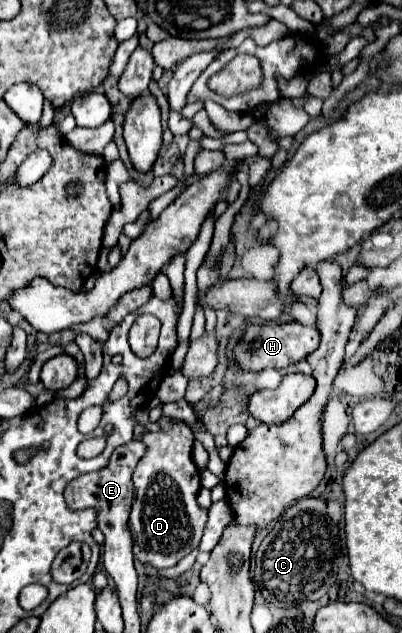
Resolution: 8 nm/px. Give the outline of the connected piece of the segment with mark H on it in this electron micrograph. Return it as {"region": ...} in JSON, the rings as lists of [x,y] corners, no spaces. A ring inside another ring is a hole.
{"region":[[[288,322],[280,326],[246,326],[244,338],[236,344],[234,354],[236,354],[236,364],[242,370],[250,372],[260,372],[264,368],[288,368],[290,364],[306,358],[312,350],[316,350],[320,344],[320,332],[312,326],[302,326],[298,322]]]}

